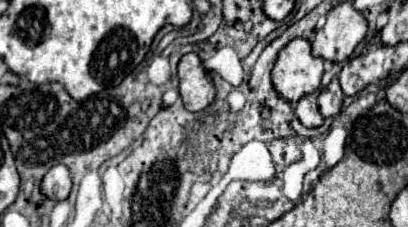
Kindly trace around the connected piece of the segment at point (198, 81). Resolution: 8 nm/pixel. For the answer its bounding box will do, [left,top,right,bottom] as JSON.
[177,52,215,112]

